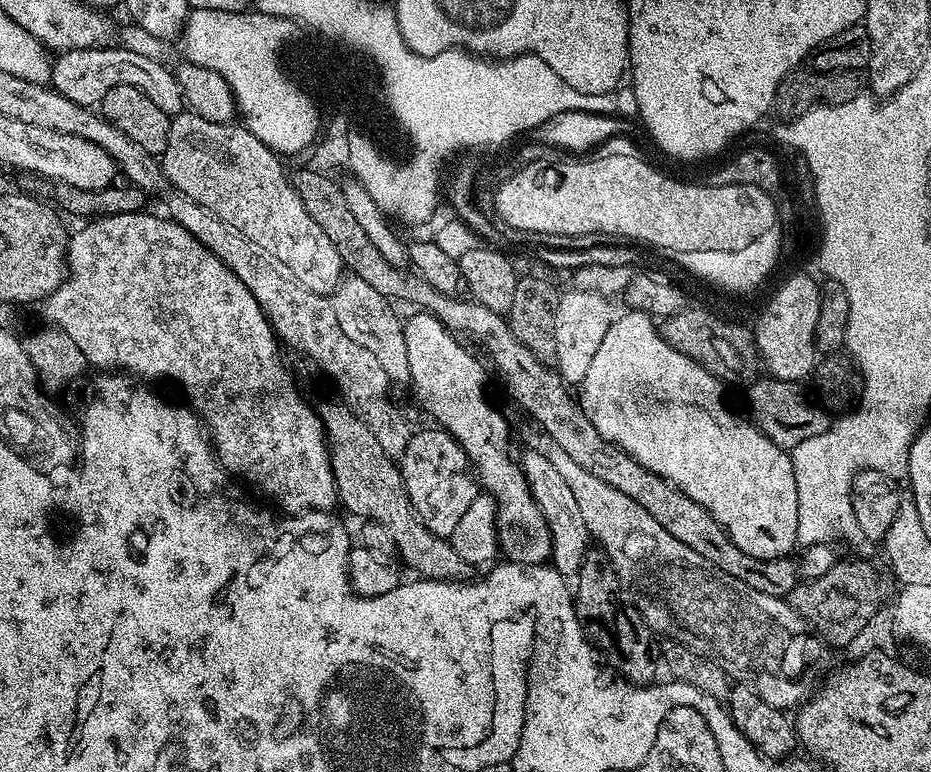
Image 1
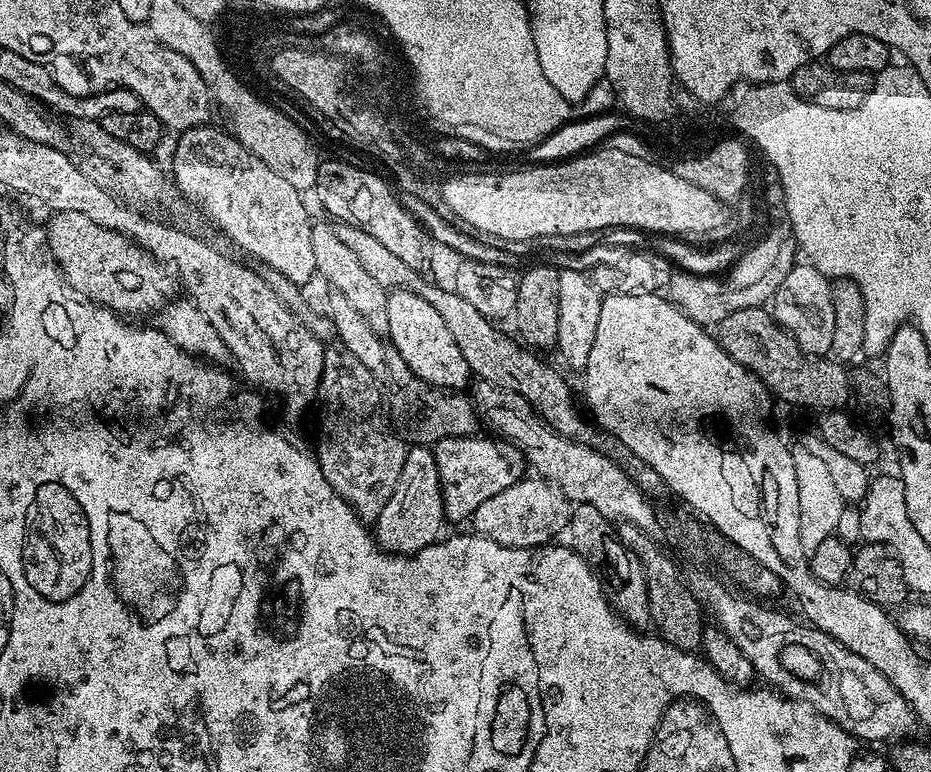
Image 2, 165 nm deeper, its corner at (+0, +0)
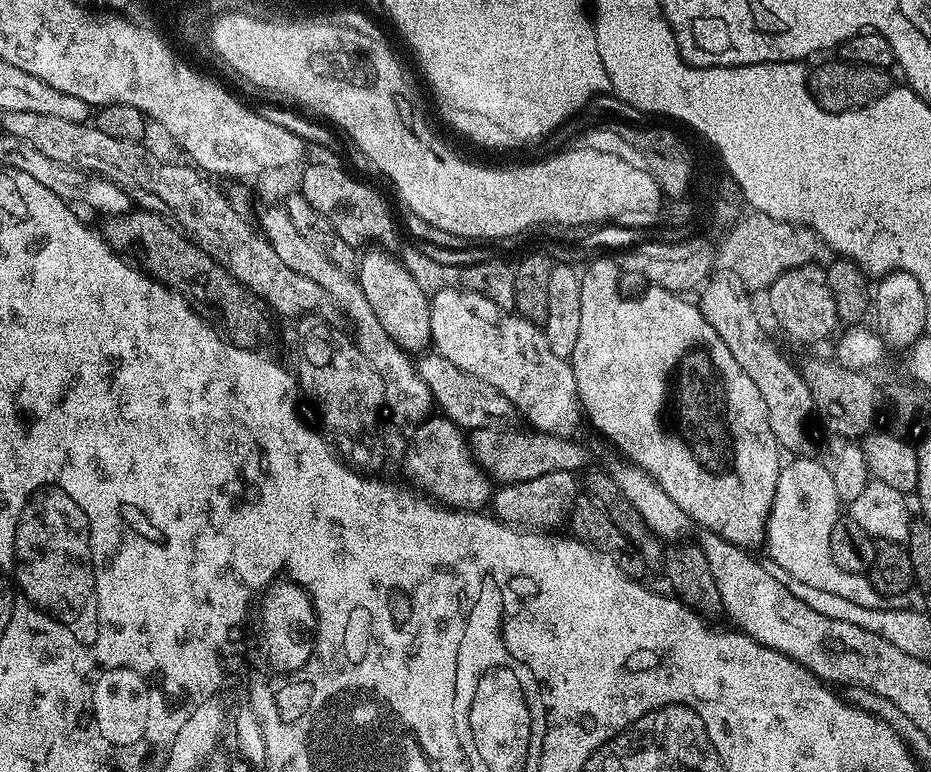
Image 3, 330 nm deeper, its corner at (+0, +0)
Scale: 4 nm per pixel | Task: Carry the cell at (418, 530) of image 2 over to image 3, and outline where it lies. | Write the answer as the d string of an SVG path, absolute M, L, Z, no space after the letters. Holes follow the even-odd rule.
M428 418L411 433L408 449L405 451L403 471L413 476L420 484L425 484L432 492L437 492L441 501L454 508L480 510L484 503L494 496L494 481L481 467L473 455L472 446L465 429L453 420Z

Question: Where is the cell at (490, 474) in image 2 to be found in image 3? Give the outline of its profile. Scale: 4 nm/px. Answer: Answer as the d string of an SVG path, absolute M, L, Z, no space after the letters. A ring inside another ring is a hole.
M480 428L470 436L473 455L481 467L501 485L530 482L530 478L538 478L551 472L579 473L579 468L588 460L588 452L576 441L576 438L556 436L553 432L527 430L497 430Z

